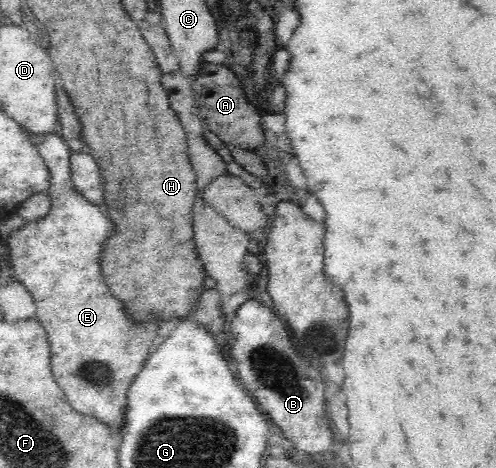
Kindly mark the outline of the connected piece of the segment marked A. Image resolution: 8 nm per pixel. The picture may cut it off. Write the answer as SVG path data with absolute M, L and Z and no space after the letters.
M206 62L201 75L188 80L192 85L196 103L201 107L206 127L224 143L253 151L264 143L264 131L260 126L263 123L263 115L257 106L249 101L242 82L233 70L222 64Z

